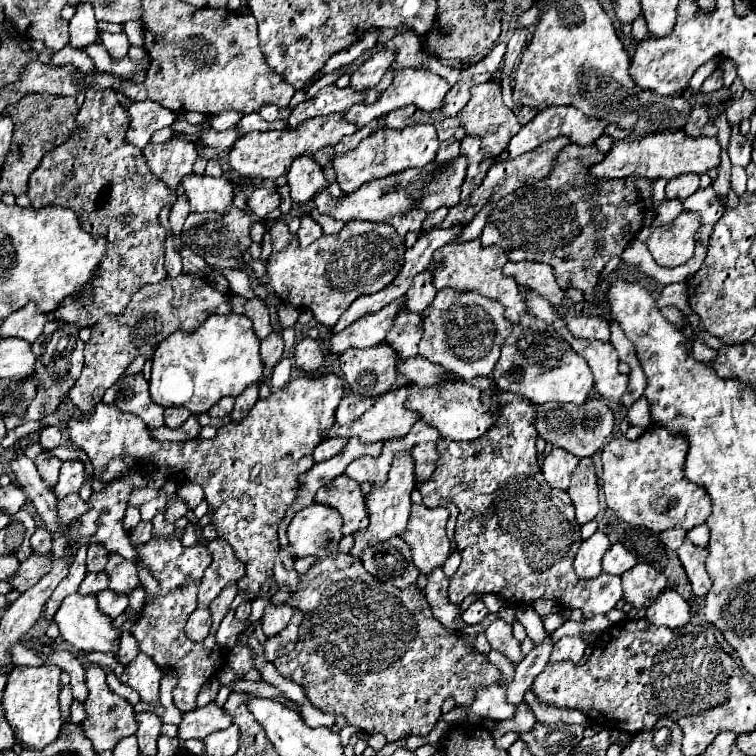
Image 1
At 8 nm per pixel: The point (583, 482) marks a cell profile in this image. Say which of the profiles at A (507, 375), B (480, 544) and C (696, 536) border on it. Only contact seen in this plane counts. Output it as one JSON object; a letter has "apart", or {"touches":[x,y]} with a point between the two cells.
{"A":"apart","B":{"touches":[574,508]},"C":"apart"}

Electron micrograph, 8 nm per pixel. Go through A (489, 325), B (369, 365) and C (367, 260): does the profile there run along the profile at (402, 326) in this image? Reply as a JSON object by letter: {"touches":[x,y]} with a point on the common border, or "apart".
{"A":{"touches":[421,334]},"B":{"touches":[393,348]},"C":"apart"}

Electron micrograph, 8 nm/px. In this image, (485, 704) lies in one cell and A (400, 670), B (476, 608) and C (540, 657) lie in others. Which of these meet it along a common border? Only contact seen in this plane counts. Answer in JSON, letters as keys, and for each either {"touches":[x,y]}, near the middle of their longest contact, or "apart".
{"A":{"touches":[481,687]},"B":"apart","C":{"touches":[506,699]}}

